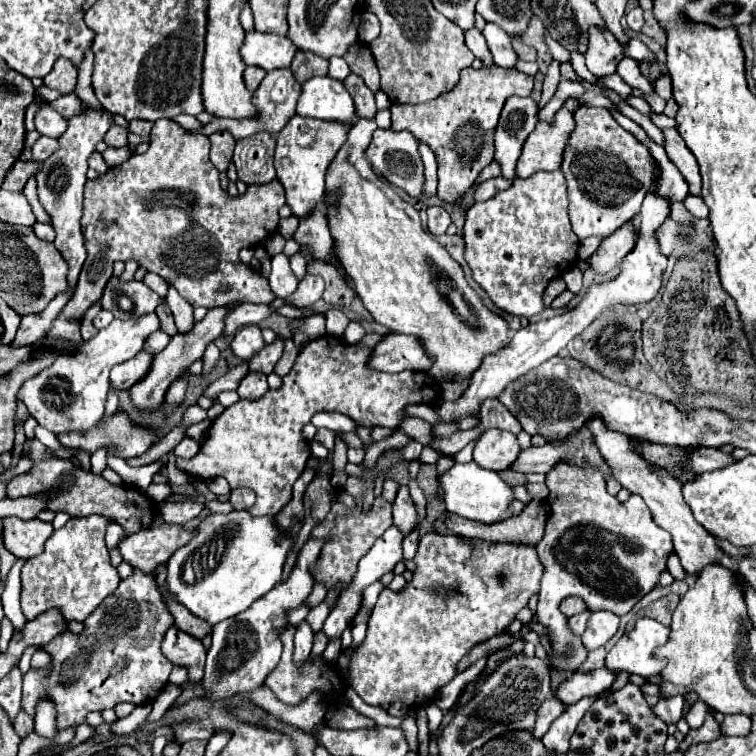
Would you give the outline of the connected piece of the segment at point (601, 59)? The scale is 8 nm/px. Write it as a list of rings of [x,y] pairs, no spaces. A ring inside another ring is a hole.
[[[593,26],[593,30],[589,30],[587,36],[589,46],[585,52],[585,60],[589,72],[595,76],[613,74],[617,62],[623,58],[623,48],[619,40],[611,34],[611,30],[597,30],[597,26]]]

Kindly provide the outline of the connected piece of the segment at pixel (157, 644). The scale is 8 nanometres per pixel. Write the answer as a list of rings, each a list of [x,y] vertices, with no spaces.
[[[139,570],[133,572],[133,576],[121,580],[119,588],[111,594],[111,598],[105,598],[101,606],[83,622],[83,632],[63,632],[57,638],[53,638],[49,644],[45,644],[45,650],[53,656],[53,672],[45,674],[43,670],[29,670],[23,676],[23,702],[21,708],[33,716],[37,700],[47,694],[57,702],[57,728],[63,730],[67,726],[77,726],[85,722],[87,712],[91,710],[103,710],[113,708],[119,702],[131,702],[135,706],[149,704],[157,698],[157,694],[167,686],[169,674],[173,664],[161,654],[161,642],[165,638],[165,630],[173,626],[173,616],[167,610],[161,592],[155,584],[155,578],[151,574],[143,574]]]

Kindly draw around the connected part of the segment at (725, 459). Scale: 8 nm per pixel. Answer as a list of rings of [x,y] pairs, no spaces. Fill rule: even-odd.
[[[701,448],[701,450],[689,450],[689,464],[693,466],[693,470],[697,470],[697,474],[701,472],[709,472],[709,470],[719,470],[729,466],[733,460],[731,454],[725,454],[717,448]]]

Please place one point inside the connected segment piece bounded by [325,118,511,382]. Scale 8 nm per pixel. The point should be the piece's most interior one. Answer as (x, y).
(394, 265)

